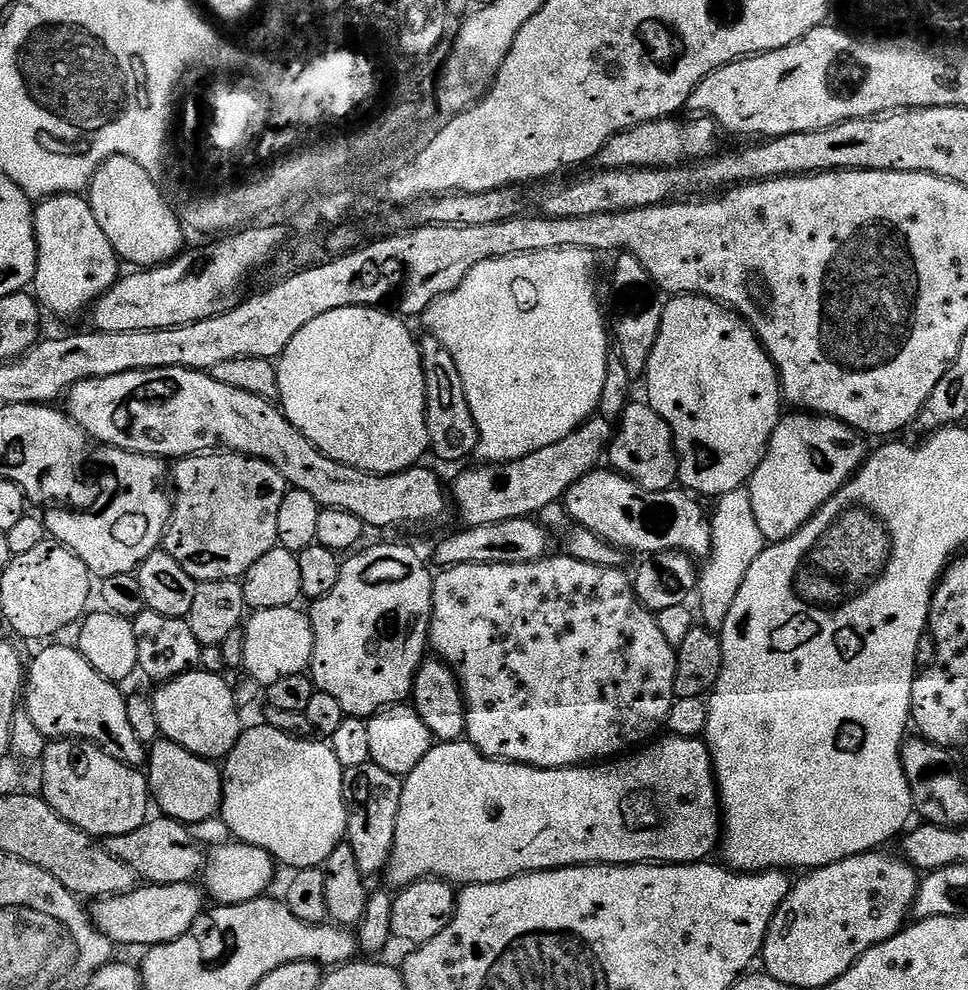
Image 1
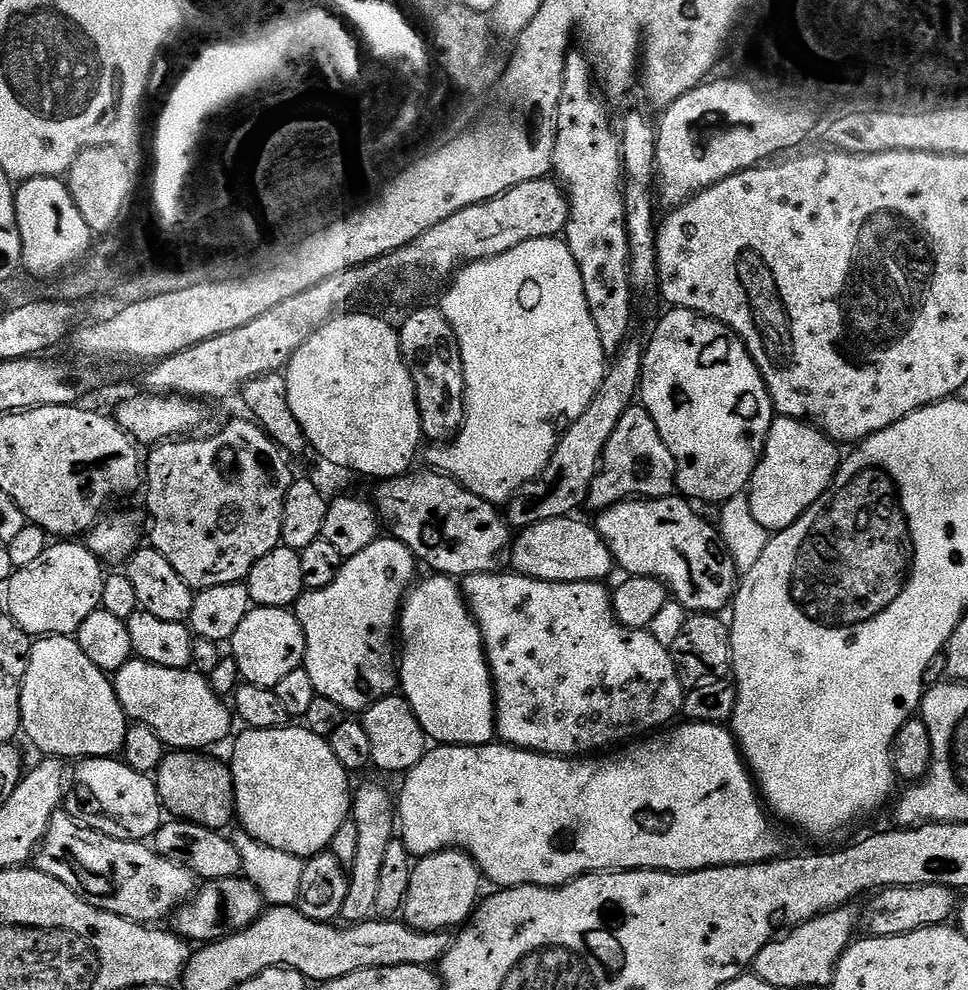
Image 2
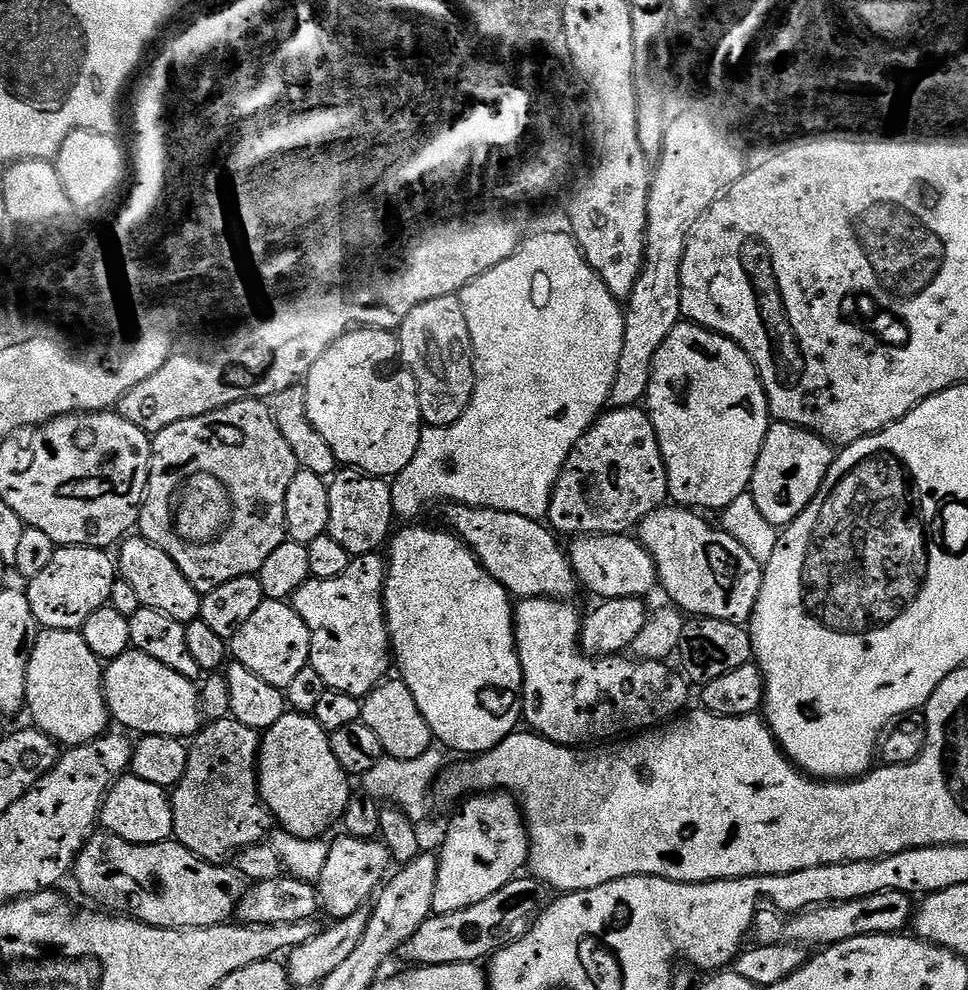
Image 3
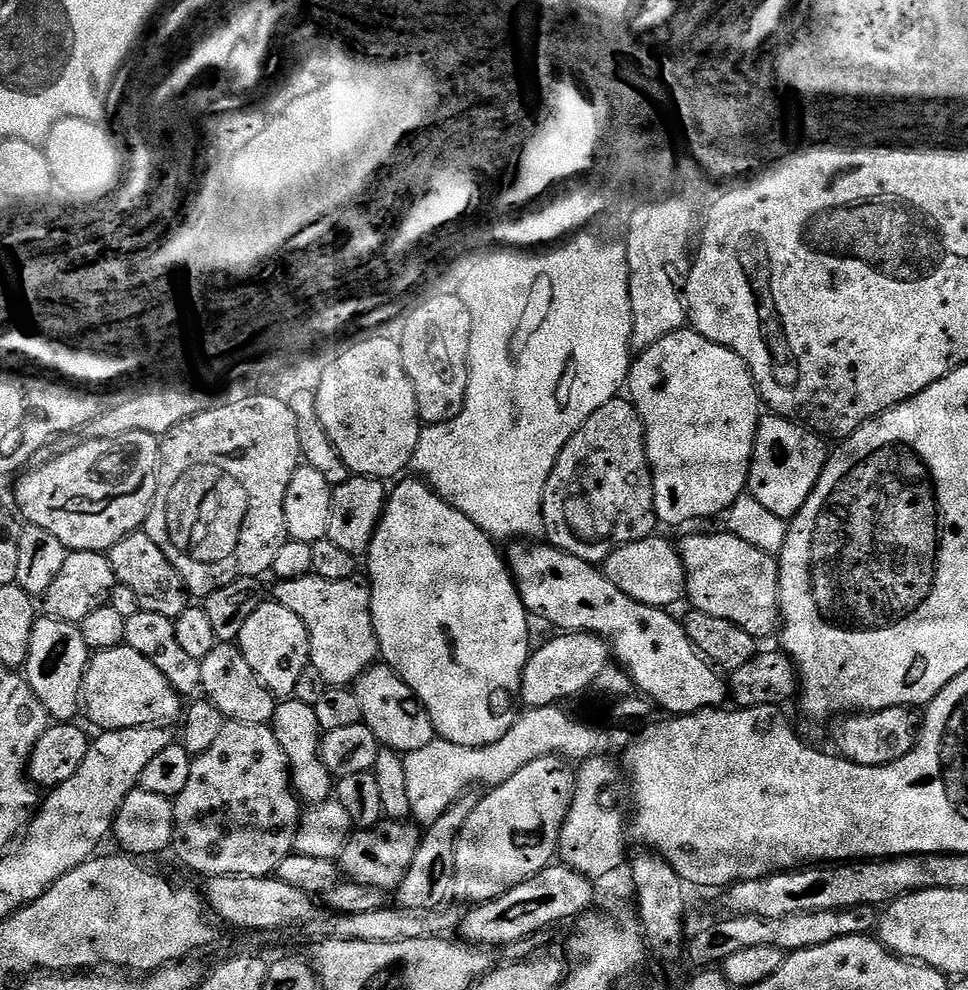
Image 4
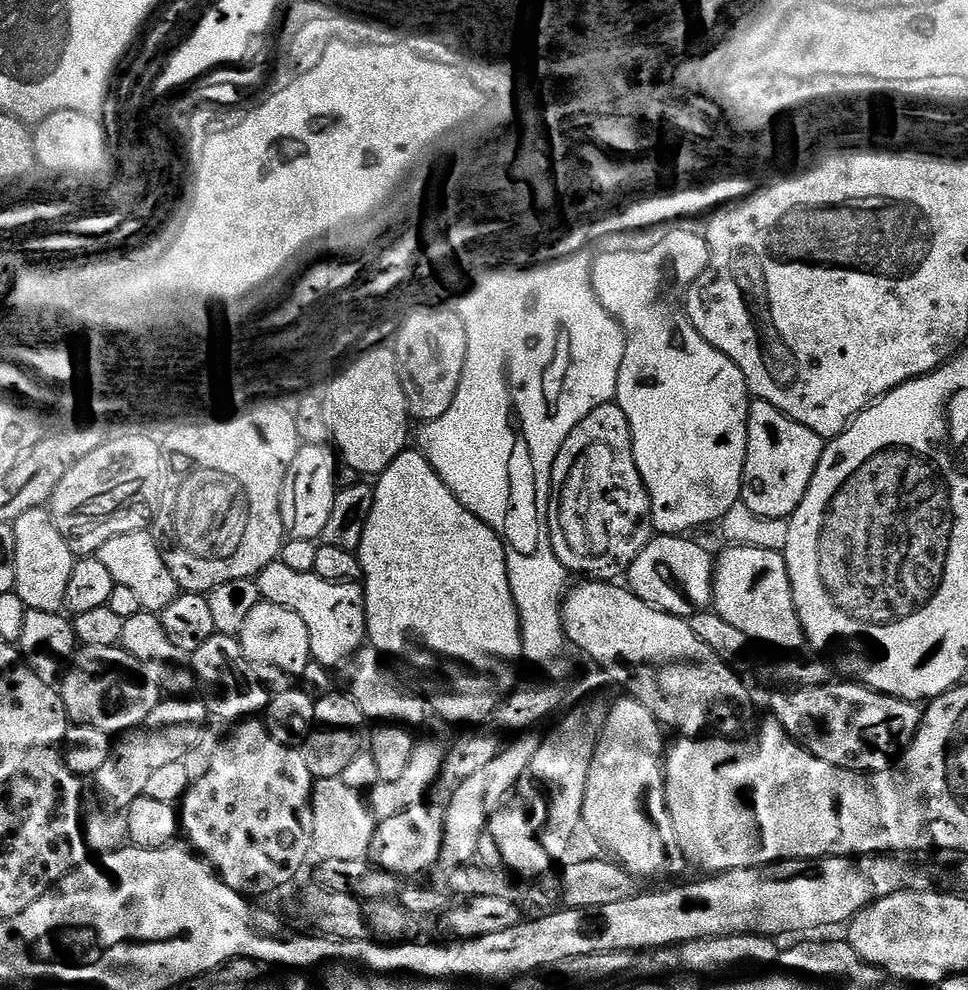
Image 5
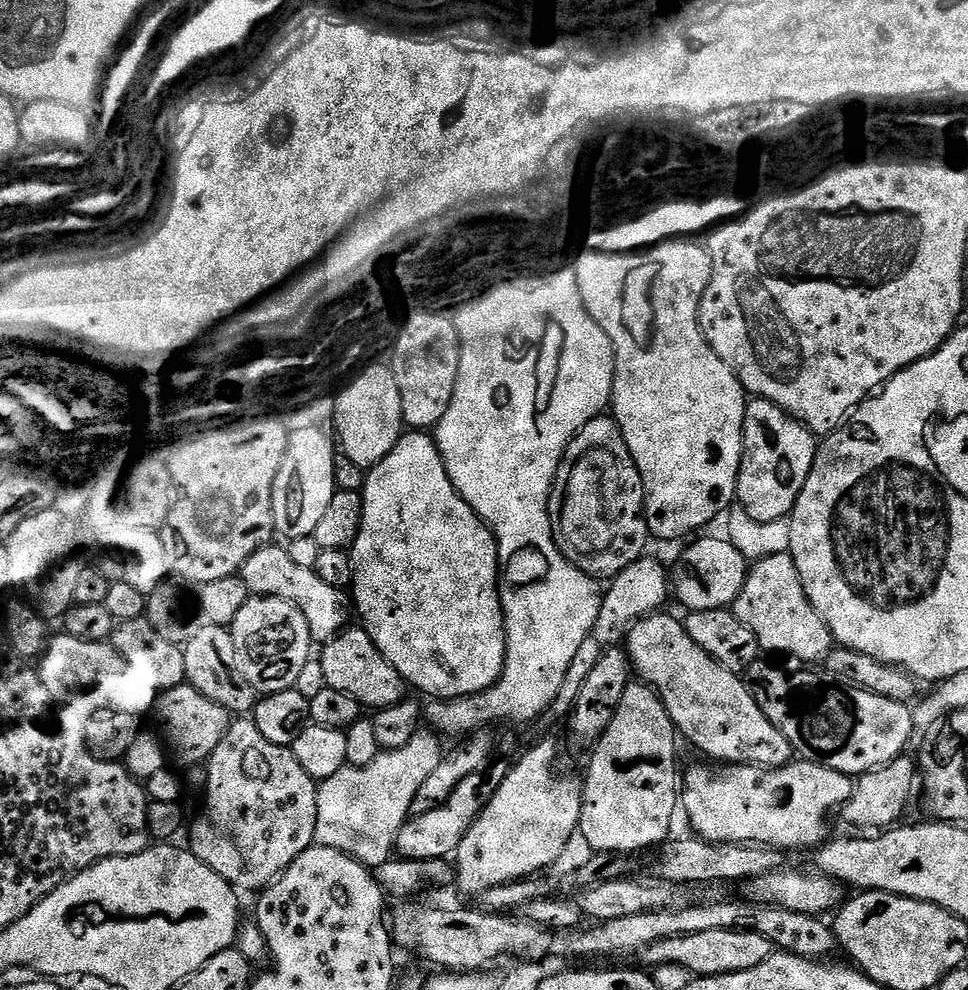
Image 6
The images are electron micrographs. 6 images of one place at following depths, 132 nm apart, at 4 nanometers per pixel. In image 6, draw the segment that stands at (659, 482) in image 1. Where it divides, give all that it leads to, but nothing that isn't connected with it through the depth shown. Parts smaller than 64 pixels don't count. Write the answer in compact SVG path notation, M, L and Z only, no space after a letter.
M611 415L595 416L564 451L564 461L552 483L552 497L548 503L548 513L552 519L552 533L560 553L575 568L597 582L611 581L613 576L622 574L626 566L645 555L644 547L650 541L648 519L644 517L644 483L638 474L638 466L622 438L622 430Z

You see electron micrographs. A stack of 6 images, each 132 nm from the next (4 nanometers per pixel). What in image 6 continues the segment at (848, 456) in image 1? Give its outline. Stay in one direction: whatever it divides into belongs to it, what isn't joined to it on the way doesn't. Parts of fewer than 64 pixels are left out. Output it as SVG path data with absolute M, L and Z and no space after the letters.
M749 399L744 415L744 457L736 483L736 500L739 507L744 508L746 514L750 514L750 518L758 522L774 522L791 517L792 508L798 502L798 494L802 486L806 486L806 478L814 466L817 447L817 437L789 412L783 412L778 405L771 404L768 400Z

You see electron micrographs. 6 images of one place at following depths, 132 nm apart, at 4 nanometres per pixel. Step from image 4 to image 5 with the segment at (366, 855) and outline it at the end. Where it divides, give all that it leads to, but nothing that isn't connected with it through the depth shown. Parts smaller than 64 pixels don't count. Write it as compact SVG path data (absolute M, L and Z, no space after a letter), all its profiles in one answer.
M428 803L415 804L404 812L381 820L374 830L374 838L370 838L367 859L379 868L393 872L401 878L414 878L418 872L428 872L432 867L435 869L440 863L442 851L444 808L441 805Z

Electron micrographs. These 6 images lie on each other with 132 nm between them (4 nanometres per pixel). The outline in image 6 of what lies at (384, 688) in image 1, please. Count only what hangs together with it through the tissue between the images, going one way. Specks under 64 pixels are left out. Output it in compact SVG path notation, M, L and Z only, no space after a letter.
M272 547L259 548L240 569L238 573L240 579L246 582L252 596L277 596L296 605L302 610L302 614L310 626L313 641L320 646L327 644L350 624L350 620L348 620L350 600L345 589L335 588L327 582L322 582L322 578L318 578L315 568L298 566L298 562L294 562L294 558L290 558L287 547Z

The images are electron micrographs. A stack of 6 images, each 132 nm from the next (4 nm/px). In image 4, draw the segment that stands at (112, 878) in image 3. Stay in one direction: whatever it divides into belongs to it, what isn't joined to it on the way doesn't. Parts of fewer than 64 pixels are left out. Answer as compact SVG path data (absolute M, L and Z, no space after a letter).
M275 875L271 876L213 876L207 881L206 904L211 915L217 921L225 920L232 928L246 928L250 932L270 932L274 928L286 928L290 924L307 925L308 921L317 919L317 901L310 894L282 882Z

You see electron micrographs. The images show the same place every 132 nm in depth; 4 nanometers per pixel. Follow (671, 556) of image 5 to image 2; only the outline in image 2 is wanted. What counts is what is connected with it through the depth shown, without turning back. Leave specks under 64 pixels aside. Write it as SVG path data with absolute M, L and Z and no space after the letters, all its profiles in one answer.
M575 515L550 518L523 529L510 544L511 571L535 580L563 584L587 580L607 581L607 576L614 572L610 550L595 526L589 521L587 524L584 520L576 519Z

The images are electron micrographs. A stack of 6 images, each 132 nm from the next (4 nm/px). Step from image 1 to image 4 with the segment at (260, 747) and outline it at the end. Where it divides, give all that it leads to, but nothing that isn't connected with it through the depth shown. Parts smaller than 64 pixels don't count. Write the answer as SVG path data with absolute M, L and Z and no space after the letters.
M284 698L276 705L270 727L278 738L282 750L288 759L288 767L292 773L292 787L305 805L321 804L334 792L334 777L326 770L320 760L321 731L318 726L318 714L315 707L306 702L298 702L294 698Z

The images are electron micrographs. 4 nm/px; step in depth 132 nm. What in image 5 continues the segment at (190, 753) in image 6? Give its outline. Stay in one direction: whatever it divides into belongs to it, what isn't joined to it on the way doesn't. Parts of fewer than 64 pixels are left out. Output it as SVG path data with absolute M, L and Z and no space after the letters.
M164 698L156 705L144 723L129 728L113 743L112 753L94 777L96 788L112 810L126 810L144 795L146 782L161 766L183 760L185 754L198 742L198 738L209 727L208 705L200 698Z

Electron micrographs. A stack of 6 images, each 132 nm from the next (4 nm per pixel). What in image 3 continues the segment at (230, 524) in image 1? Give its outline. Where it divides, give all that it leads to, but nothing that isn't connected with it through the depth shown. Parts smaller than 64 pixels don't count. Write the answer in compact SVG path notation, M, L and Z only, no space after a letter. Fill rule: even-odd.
M260 398L235 400L233 404L217 408L215 412L208 412L205 416L191 416L182 422L174 422L155 433L151 441L152 457L148 463L148 485L144 491L144 501L140 503L139 535L158 546L158 550L170 554L170 558L174 558L174 566L182 570L190 586L194 586L201 594L214 590L234 578L257 575L262 562L266 562L266 558L270 558L270 554L274 554L274 550L278 550L278 546L282 546L287 537L286 490L290 490L290 482L294 482L294 474L298 470L294 454L290 446L286 446L286 438L282 438L282 430L278 430L278 422L274 422L267 403ZM204 472L216 474L232 490L236 518L230 532L226 532L222 524L212 532L210 546L192 546L192 540L186 540L182 534L182 514L190 516L190 508L204 504L204 494L214 494L212 490L206 492L206 488L210 488L214 480ZM170 492L184 492L184 500L178 502L178 498L170 496ZM178 504L184 504L184 510L180 510L180 532L176 518Z

